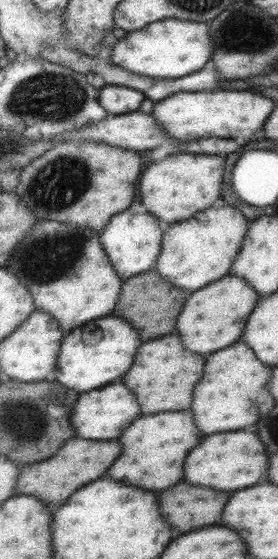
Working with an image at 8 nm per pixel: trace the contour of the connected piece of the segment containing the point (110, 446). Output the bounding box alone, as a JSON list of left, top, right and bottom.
[16,439,120,513]

